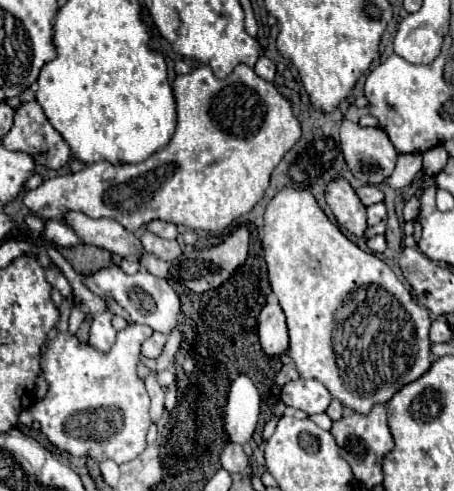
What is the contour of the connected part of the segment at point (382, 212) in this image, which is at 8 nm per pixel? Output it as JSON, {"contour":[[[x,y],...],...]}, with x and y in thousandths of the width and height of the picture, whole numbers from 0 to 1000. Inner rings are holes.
{"contour":[[[835,409],[835,413],[817,418],[817,422],[808,422],[808,454],[813,458],[830,458],[844,446],[852,446],[852,418],[848,418],[848,409]]]}

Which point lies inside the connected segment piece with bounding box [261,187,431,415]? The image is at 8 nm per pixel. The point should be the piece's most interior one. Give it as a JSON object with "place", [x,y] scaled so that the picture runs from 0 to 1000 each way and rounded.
{"place":[778,664]}

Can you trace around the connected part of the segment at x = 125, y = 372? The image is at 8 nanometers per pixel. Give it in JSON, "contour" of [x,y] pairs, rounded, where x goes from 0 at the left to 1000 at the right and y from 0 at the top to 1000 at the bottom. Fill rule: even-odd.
{"contour":[[[284,662],[258,678],[258,695],[236,723],[174,699],[165,682],[130,678],[90,731],[108,796],[73,833],[44,841],[40,868],[68,870],[70,857],[86,857],[104,894],[165,931],[192,927],[214,939],[249,935],[258,943],[293,939],[324,910],[319,886],[333,862],[328,804],[302,768],[306,707],[333,678],[324,662]]]}

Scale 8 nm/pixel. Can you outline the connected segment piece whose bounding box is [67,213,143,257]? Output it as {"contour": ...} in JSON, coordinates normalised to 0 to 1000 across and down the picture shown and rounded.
{"contour":[[[152,434],[148,454],[196,499],[227,503],[267,523],[284,523],[284,519],[311,523],[315,519],[315,499],[302,487],[302,479],[271,466],[258,450],[200,446],[183,434]]]}

